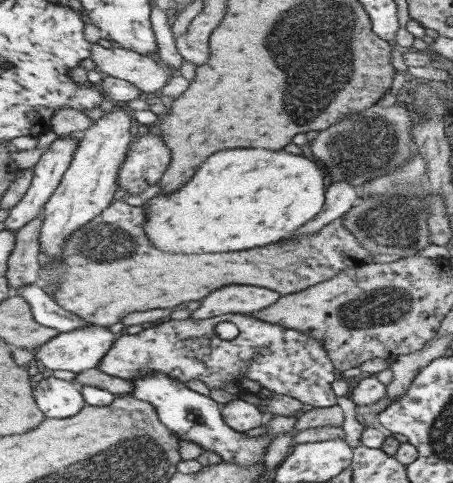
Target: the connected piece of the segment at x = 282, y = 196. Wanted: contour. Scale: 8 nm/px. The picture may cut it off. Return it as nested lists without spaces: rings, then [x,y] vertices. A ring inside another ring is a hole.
[[[237,148],[223,150],[207,158],[199,168],[199,174],[183,186],[177,194],[156,195],[150,202],[145,202],[147,216],[146,231],[149,239],[167,252],[233,252],[249,250],[257,246],[267,246],[279,242],[311,222],[325,206],[327,184],[325,170],[317,162],[289,154],[289,152],[271,152],[263,148]]]

